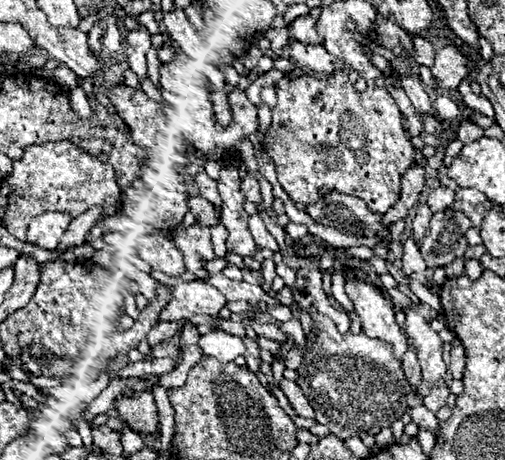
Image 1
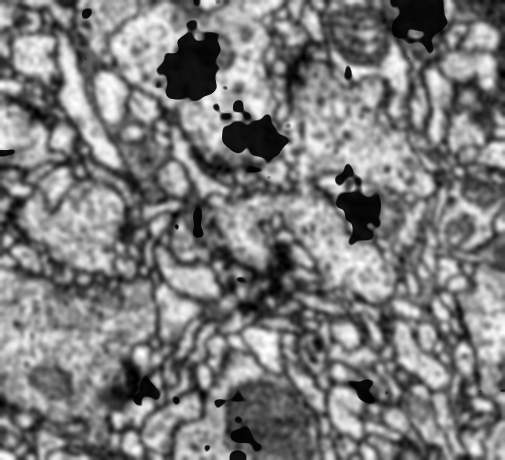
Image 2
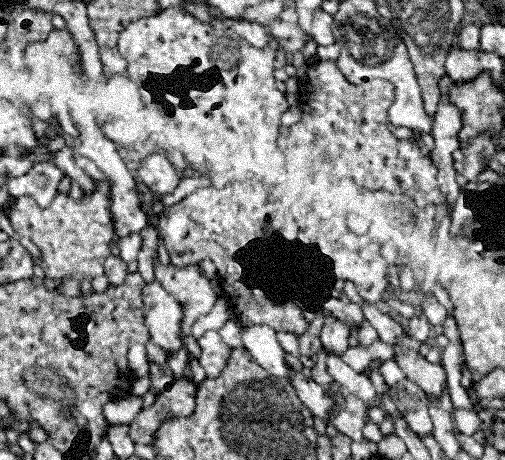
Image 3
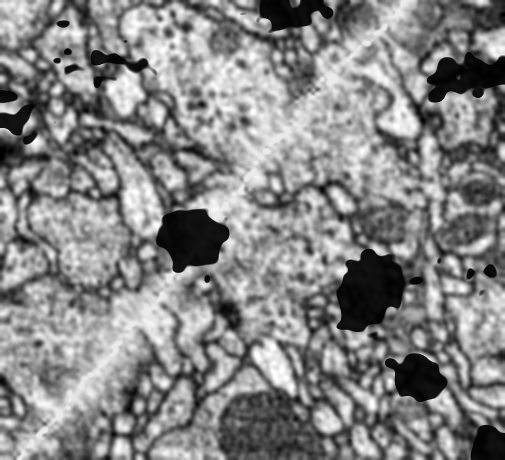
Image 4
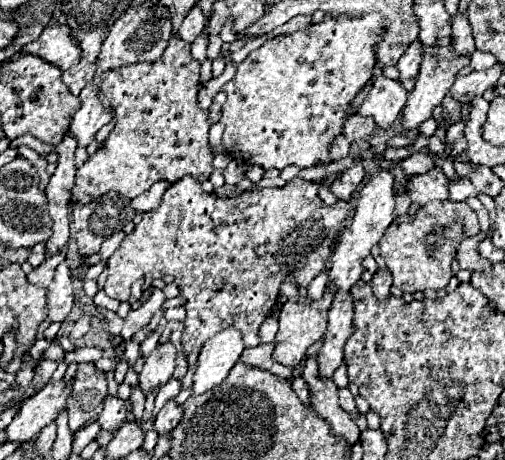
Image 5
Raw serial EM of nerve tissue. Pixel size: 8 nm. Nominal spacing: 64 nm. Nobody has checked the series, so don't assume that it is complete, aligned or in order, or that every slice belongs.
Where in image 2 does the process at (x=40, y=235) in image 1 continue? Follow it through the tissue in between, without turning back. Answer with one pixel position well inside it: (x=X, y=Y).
(x=27, y=261)

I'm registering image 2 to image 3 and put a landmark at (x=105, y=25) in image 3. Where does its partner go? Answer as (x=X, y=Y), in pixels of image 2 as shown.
(x=96, y=21)

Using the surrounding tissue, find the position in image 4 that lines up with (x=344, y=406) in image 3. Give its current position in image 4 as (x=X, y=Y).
(x=346, y=418)

